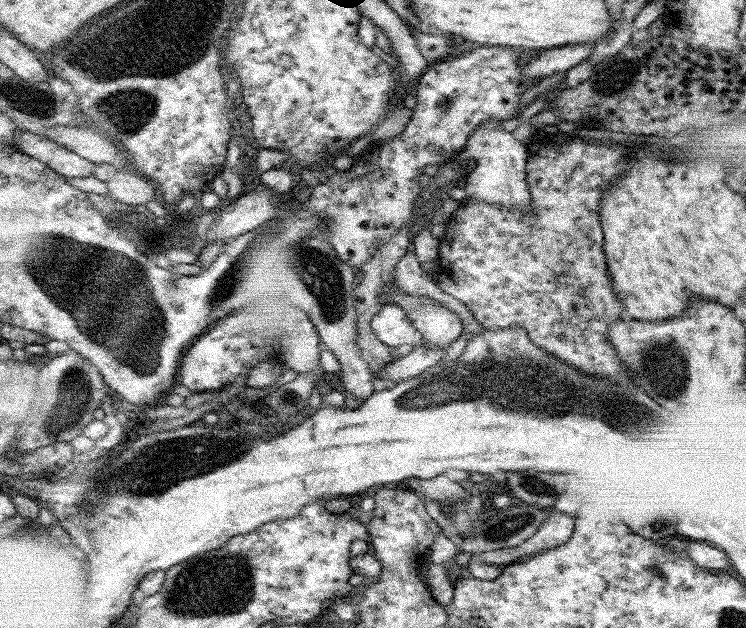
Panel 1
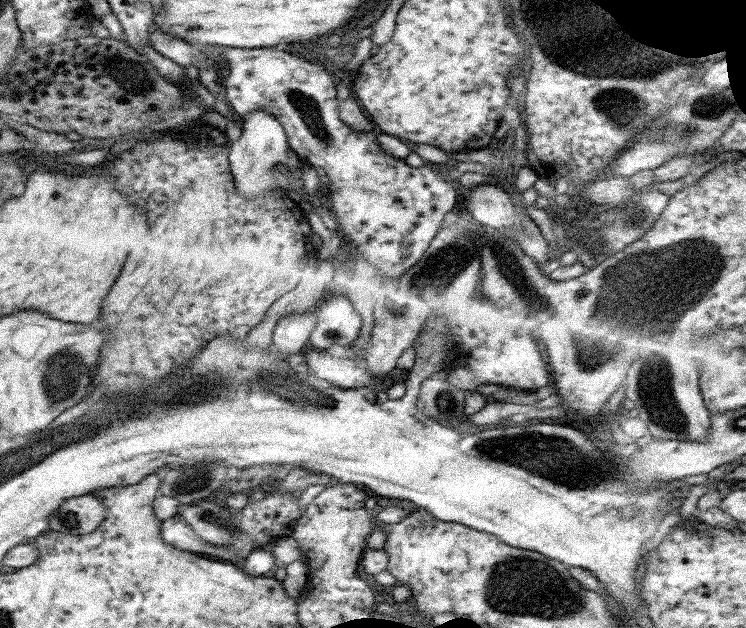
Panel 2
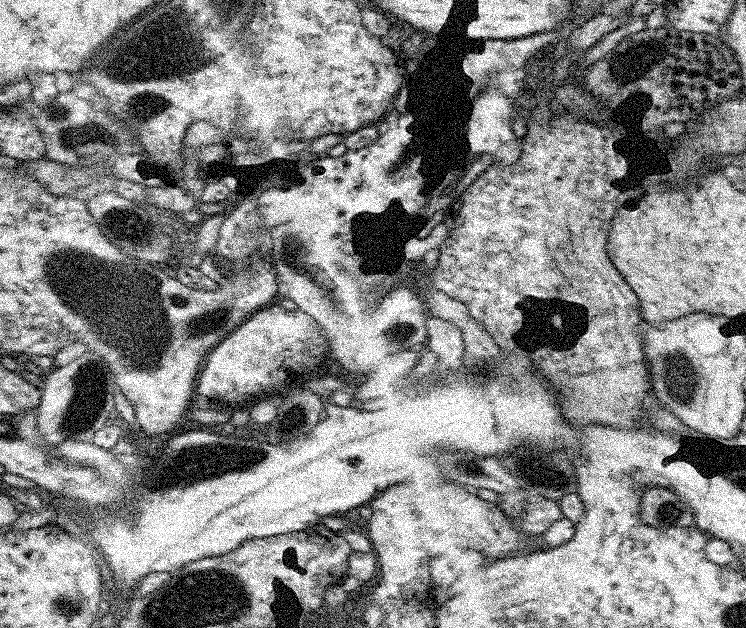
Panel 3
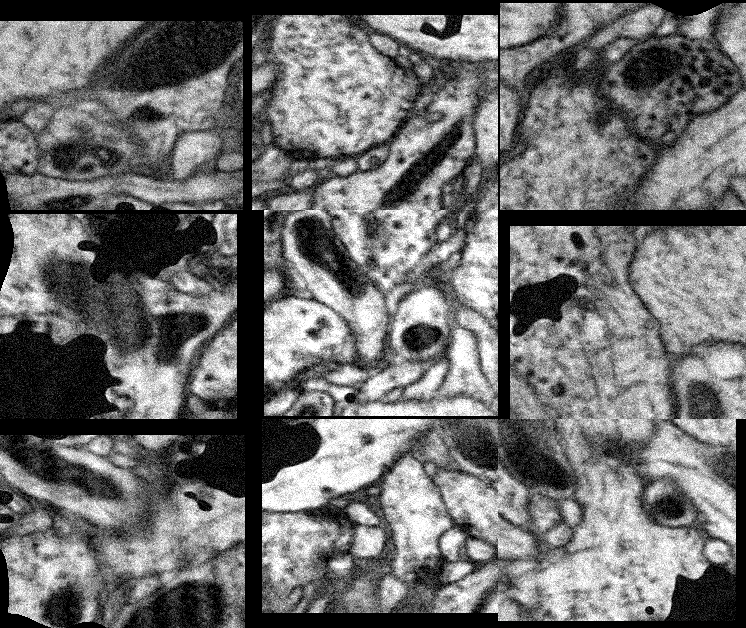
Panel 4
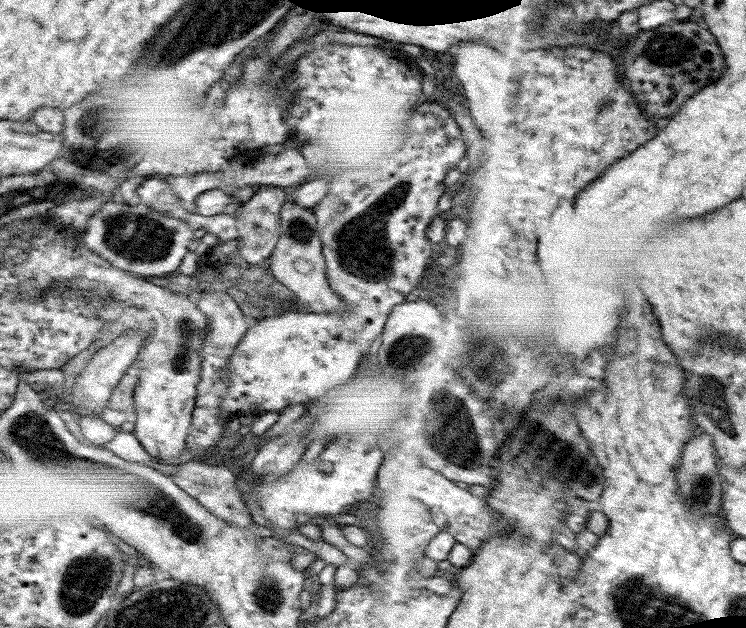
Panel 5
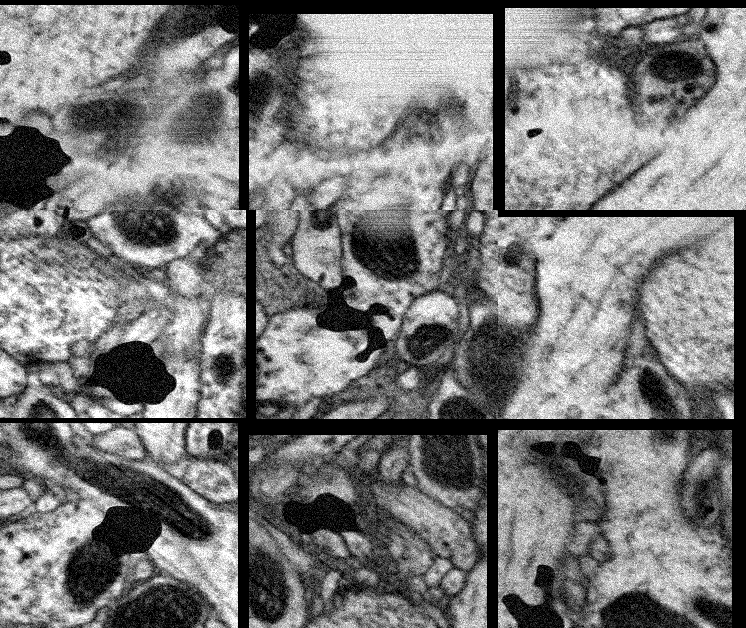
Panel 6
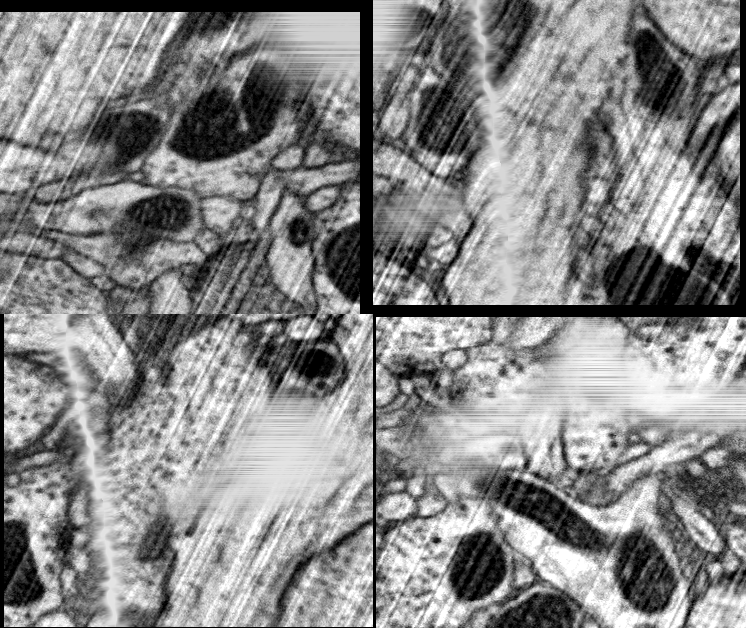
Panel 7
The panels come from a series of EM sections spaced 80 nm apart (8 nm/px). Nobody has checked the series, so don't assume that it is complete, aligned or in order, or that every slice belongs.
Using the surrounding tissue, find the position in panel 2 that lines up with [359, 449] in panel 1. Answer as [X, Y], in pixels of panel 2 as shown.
[376, 447]

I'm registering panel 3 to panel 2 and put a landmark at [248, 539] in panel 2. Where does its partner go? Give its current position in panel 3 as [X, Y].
[483, 535]

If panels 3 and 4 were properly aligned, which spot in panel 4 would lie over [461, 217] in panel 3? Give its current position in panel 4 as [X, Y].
[479, 221]

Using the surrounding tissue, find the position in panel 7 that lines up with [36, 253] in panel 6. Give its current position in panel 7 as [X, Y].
[19, 273]

